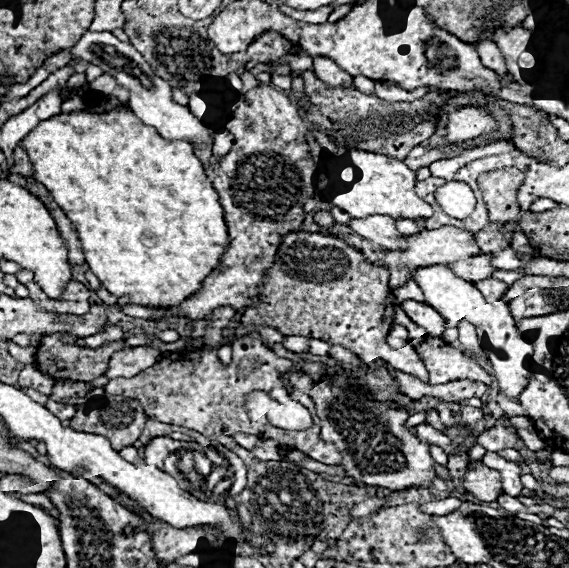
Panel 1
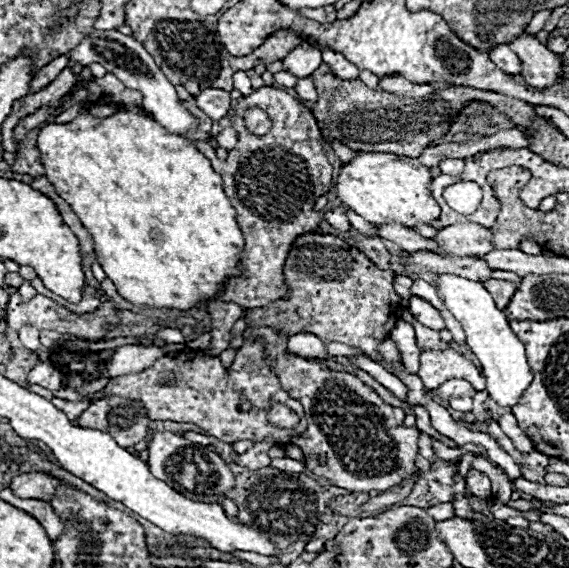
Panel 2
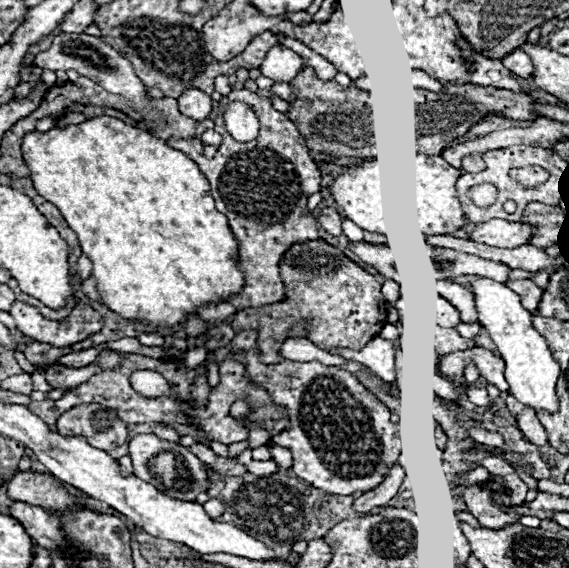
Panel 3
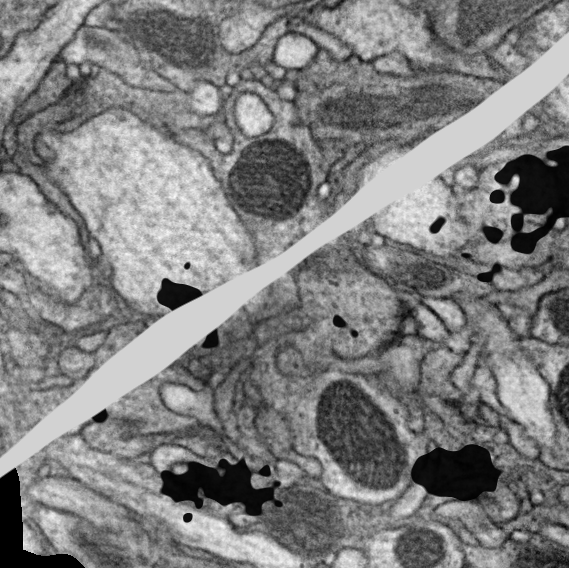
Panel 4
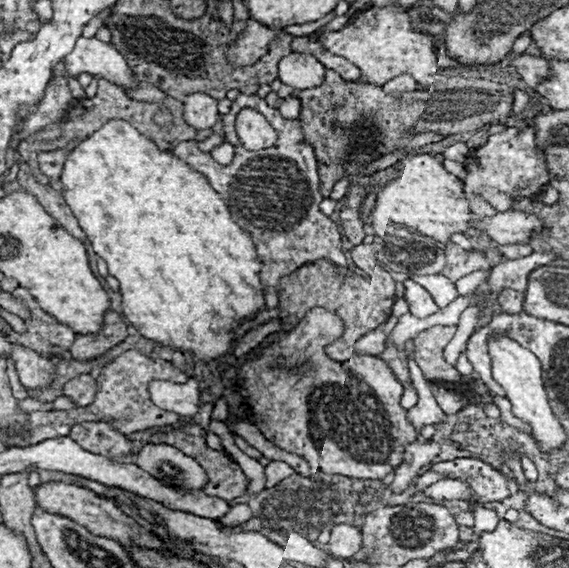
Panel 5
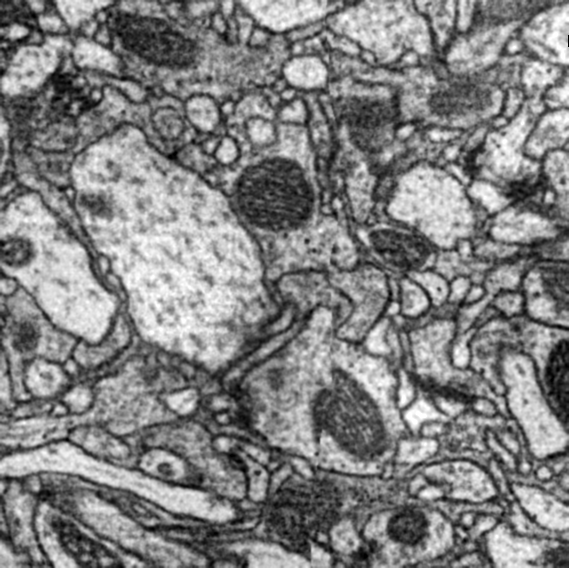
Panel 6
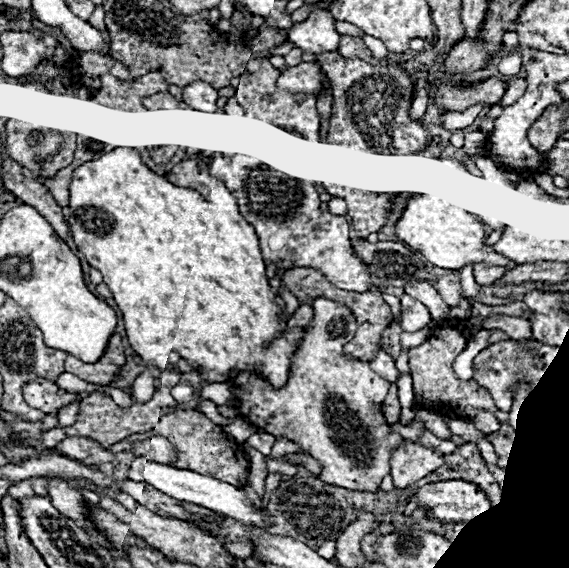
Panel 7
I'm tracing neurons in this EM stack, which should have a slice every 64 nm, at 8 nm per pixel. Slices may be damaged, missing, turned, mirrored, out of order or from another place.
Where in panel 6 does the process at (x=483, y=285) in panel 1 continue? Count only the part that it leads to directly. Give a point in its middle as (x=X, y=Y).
(x=510, y=304)

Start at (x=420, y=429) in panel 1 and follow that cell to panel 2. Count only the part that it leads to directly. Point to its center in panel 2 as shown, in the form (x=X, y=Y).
(x=444, y=451)

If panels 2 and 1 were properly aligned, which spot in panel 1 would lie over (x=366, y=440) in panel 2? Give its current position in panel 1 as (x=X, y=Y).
(x=374, y=437)

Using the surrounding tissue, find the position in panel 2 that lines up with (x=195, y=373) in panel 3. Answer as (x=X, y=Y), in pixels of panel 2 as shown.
(x=209, y=371)

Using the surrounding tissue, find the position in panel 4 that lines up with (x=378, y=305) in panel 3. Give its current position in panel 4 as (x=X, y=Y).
(x=397, y=314)

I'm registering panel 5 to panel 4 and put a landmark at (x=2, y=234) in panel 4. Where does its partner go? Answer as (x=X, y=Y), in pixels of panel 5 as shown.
(x=11, y=259)

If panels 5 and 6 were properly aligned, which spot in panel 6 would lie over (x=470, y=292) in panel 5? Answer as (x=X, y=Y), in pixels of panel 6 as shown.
(x=467, y=291)

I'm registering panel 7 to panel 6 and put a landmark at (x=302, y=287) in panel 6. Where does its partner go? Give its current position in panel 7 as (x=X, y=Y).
(x=302, y=283)

